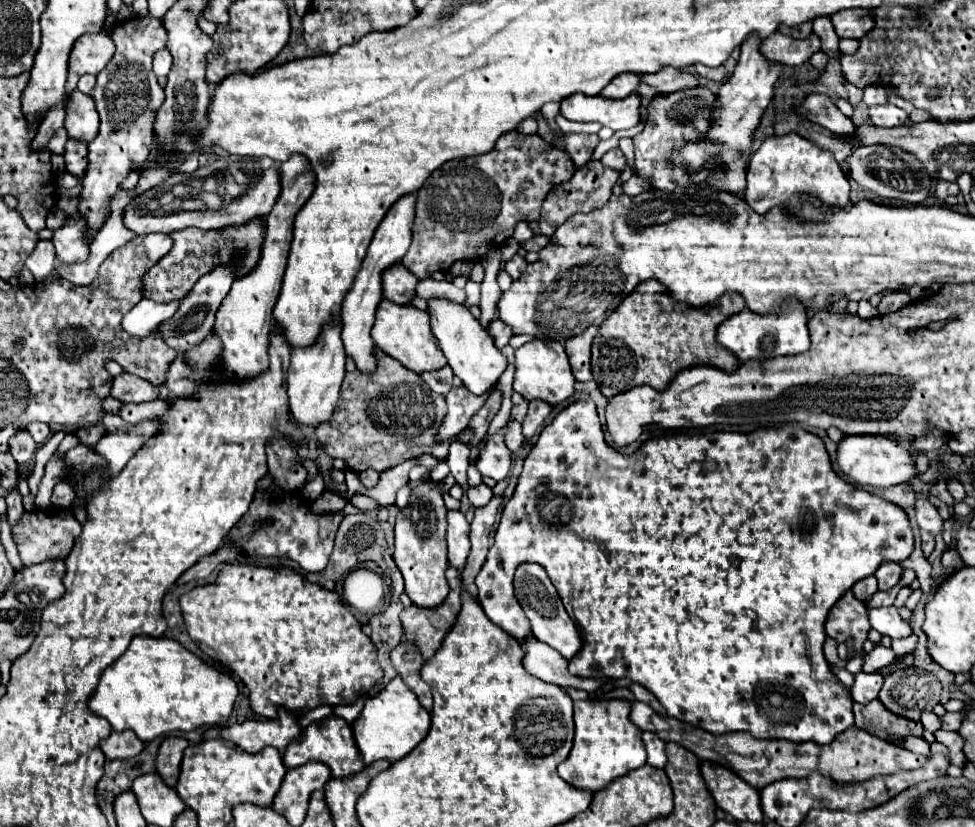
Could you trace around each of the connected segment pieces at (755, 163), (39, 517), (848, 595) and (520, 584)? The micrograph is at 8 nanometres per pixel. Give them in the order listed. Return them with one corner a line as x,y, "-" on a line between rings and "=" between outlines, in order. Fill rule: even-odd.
790,133
790,135
772,135
766,137
760,149
750,157
748,173
746,173
746,193
744,199
756,213
768,213
774,207
786,207
794,217
802,219
824,219
834,213
834,209
844,209
850,205
848,193
850,185
840,169
838,161
830,151
816,147
812,141
-
802,193
808,193
820,199
820,207
802,199
=
54,509
50,513
44,513
44,511
24,513
20,523
12,529
12,535
24,565
34,565
48,559
56,559
56,557
66,557
72,551
74,541
80,533
82,533
82,525
76,521
74,513
66,513
60,509
=
846,591
828,613
826,619
828,637
836,639
838,643
844,643
848,637
852,637
854,653
858,653
870,631
870,621
866,613
868,607
862,601
858,601
852,591
=
524,563
516,569
514,575
514,591
516,591
516,599
520,603
520,607
524,609
530,627
532,627
532,635
538,637
540,641
544,641
546,645
550,645
552,649
556,649
562,657
570,659
572,655
578,653
578,649
582,647
582,639
578,635
578,629
574,625
572,629
572,619
568,617
552,581
548,579
544,567
536,565
536,563

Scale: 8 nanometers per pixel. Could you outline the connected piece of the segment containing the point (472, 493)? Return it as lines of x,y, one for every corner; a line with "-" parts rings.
480,483
480,485
476,485
476,487
470,487
470,489
466,491
466,495
468,495
468,499
470,499
470,503
472,503
474,507
484,507
484,505
492,499
492,489
490,489
488,485

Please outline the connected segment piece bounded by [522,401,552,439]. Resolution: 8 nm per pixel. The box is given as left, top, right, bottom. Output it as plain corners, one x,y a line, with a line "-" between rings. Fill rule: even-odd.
530,401
526,419
522,423
526,439
530,439
536,433
536,429
544,423
544,419
550,415
550,411
552,411
552,405
546,405
544,401

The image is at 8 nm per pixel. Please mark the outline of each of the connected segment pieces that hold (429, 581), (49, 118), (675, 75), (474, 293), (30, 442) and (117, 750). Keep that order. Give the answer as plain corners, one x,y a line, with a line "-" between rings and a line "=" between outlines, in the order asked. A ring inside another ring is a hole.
426,483
412,485
412,495
406,505
396,517
396,543
394,543
394,561
404,575
406,593
412,599
412,603
420,609
436,609
444,603
450,587
446,581
446,569
448,569
448,553
446,553
446,521
436,519
432,523
432,487
-
416,499
420,499
420,509
416,507
=
52,109
52,111
44,117
44,121
40,123
38,133
36,133
34,141
32,141
32,147
38,149
38,151
46,149
48,141
54,137
54,133
56,133
62,125
64,125
64,109
=
662,67
656,73
644,73
644,75
638,75
638,77
640,77
642,83
652,85
660,93
672,93
672,91
678,91
678,89
698,85
694,75
690,75
686,71
678,71
674,67
=
474,281
466,283
466,305
480,305
480,285
=
26,429
18,431
18,433
10,439
10,453
12,453
12,457
14,457
20,465
22,465
22,463
28,463
28,461
34,457
36,449
38,449
38,445
36,445
36,441
30,437
30,433
26,433
=
112,731
106,739
102,739
100,747
106,759
132,759
144,749
144,743
134,731

